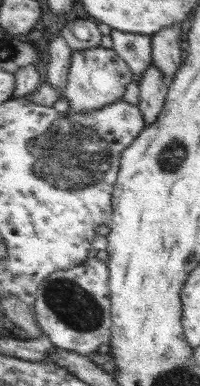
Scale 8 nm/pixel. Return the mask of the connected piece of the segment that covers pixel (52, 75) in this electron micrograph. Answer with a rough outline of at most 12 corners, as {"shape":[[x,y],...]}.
{"shape":[[61,34],[50,41],[46,82],[65,90],[74,51]]}

